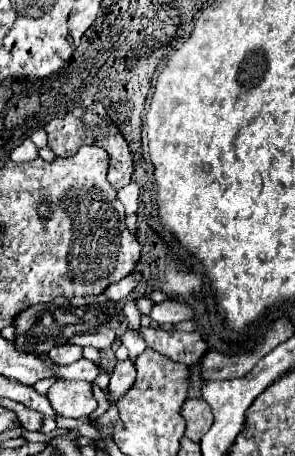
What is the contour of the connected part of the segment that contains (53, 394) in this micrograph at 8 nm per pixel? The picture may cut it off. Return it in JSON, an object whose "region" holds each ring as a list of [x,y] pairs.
{"region":[[[58,380],[48,392],[48,400],[52,408],[66,418],[88,418],[96,410],[96,400],[88,382]]]}

